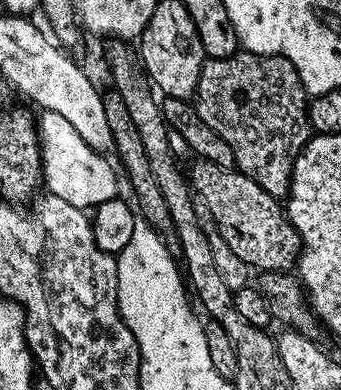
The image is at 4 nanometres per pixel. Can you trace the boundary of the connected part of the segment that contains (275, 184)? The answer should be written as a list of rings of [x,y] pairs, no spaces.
[[[236,50],[233,56],[205,59],[196,87],[194,111],[230,146],[239,171],[258,182],[266,194],[284,198],[292,187],[294,162],[313,135],[308,123],[309,99],[290,61]]]

